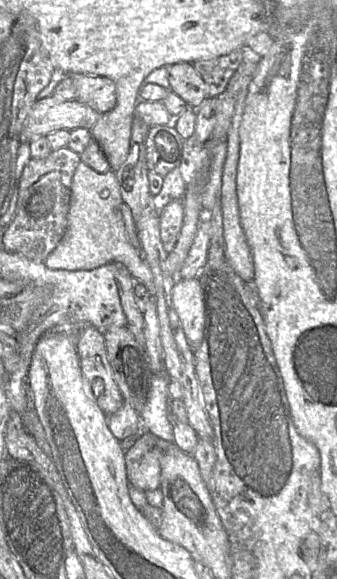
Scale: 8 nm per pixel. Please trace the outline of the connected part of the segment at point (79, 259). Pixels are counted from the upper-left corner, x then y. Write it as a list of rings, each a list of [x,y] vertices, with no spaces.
[[[79,163],[72,177],[66,232],[44,263],[49,269],[65,271],[88,271],[108,263],[122,263],[133,279],[141,281],[156,300],[154,275],[126,236],[122,204],[114,170],[99,173],[85,163]]]

